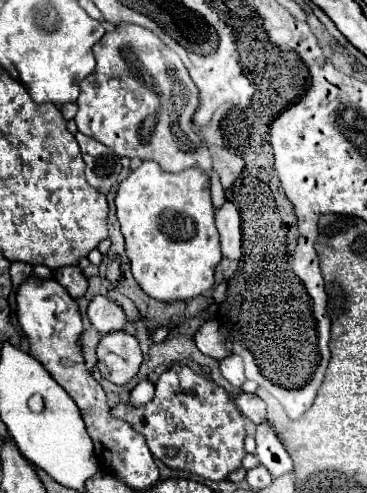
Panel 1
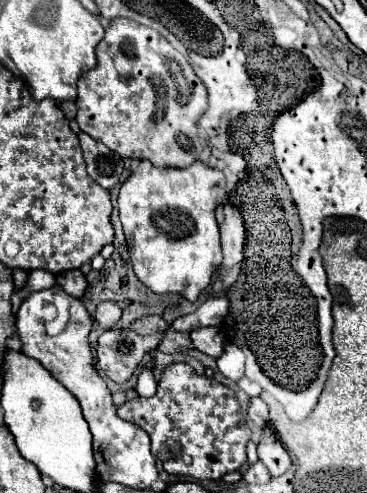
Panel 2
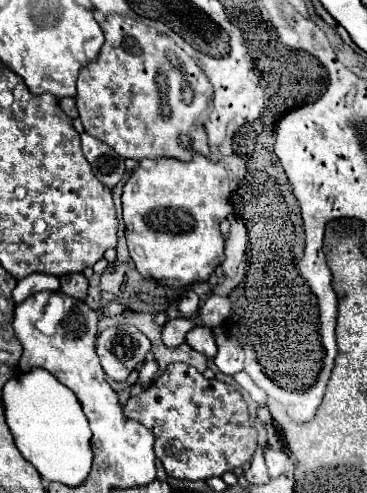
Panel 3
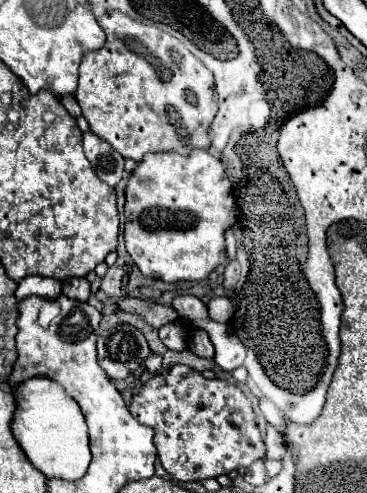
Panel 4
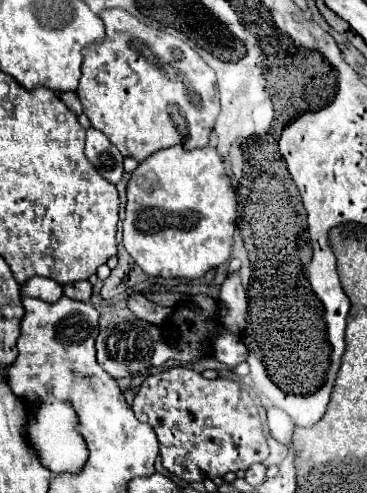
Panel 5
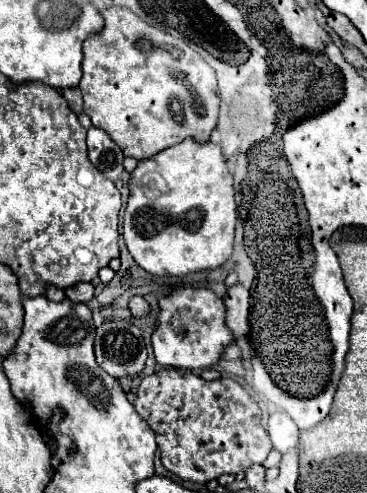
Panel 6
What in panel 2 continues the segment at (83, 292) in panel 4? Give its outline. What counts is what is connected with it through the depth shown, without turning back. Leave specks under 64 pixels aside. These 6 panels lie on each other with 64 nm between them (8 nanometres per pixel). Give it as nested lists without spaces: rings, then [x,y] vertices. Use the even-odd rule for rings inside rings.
[[[68,270],[62,274],[56,274],[56,282],[66,294],[70,294],[74,298],[82,298],[86,292],[86,286],[88,286],[88,282],[80,270]]]

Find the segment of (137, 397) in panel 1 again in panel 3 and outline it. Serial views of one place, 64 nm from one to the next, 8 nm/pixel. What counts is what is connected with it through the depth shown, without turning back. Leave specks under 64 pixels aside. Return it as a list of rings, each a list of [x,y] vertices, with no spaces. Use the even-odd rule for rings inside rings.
[[[150,358],[148,362],[144,362],[144,366],[140,370],[140,384],[142,384],[142,388],[150,386],[150,382],[152,382],[152,378],[154,378],[156,372],[158,372],[158,362],[156,360]]]

